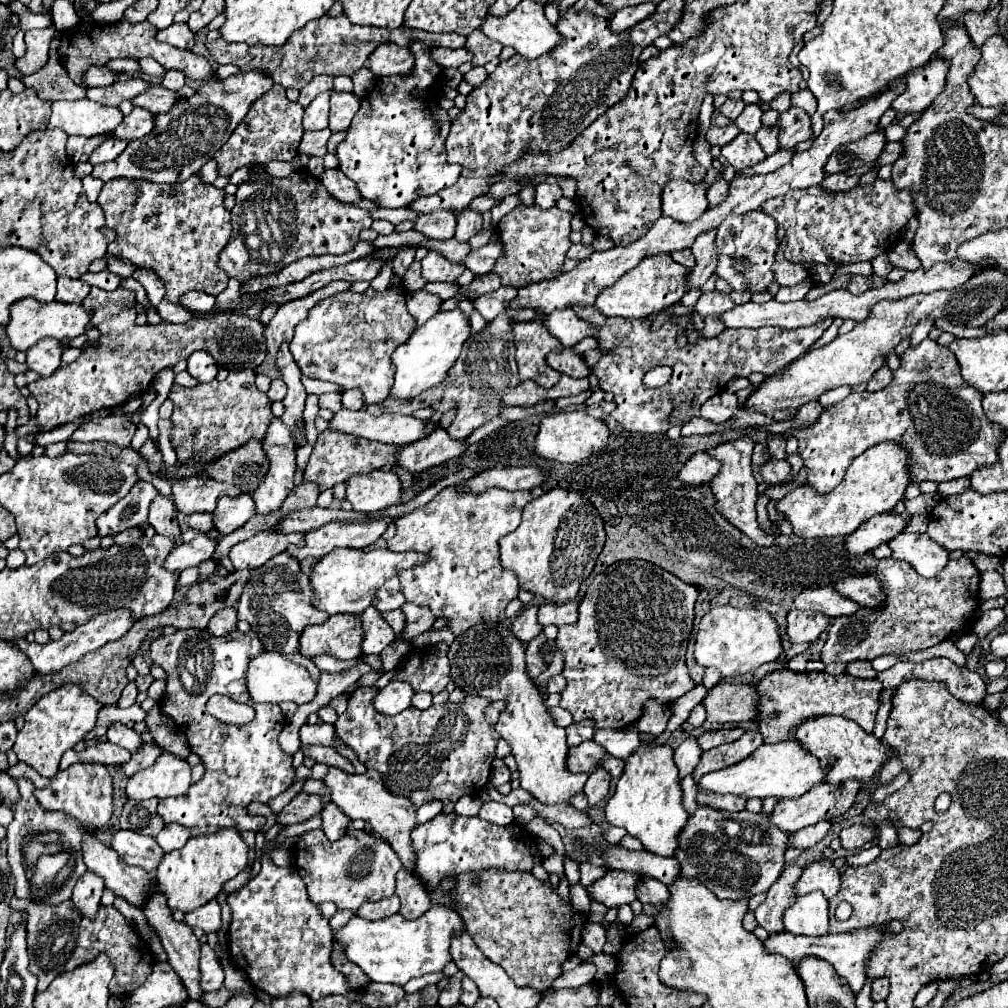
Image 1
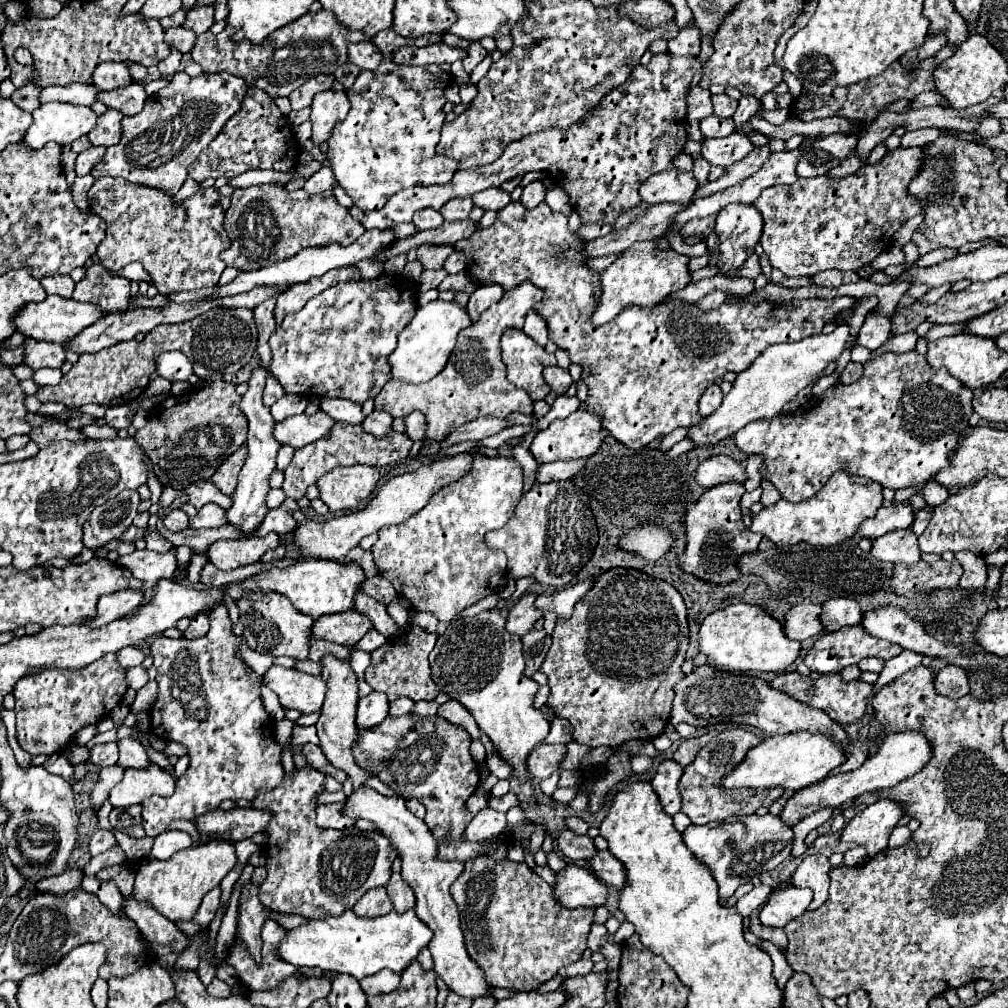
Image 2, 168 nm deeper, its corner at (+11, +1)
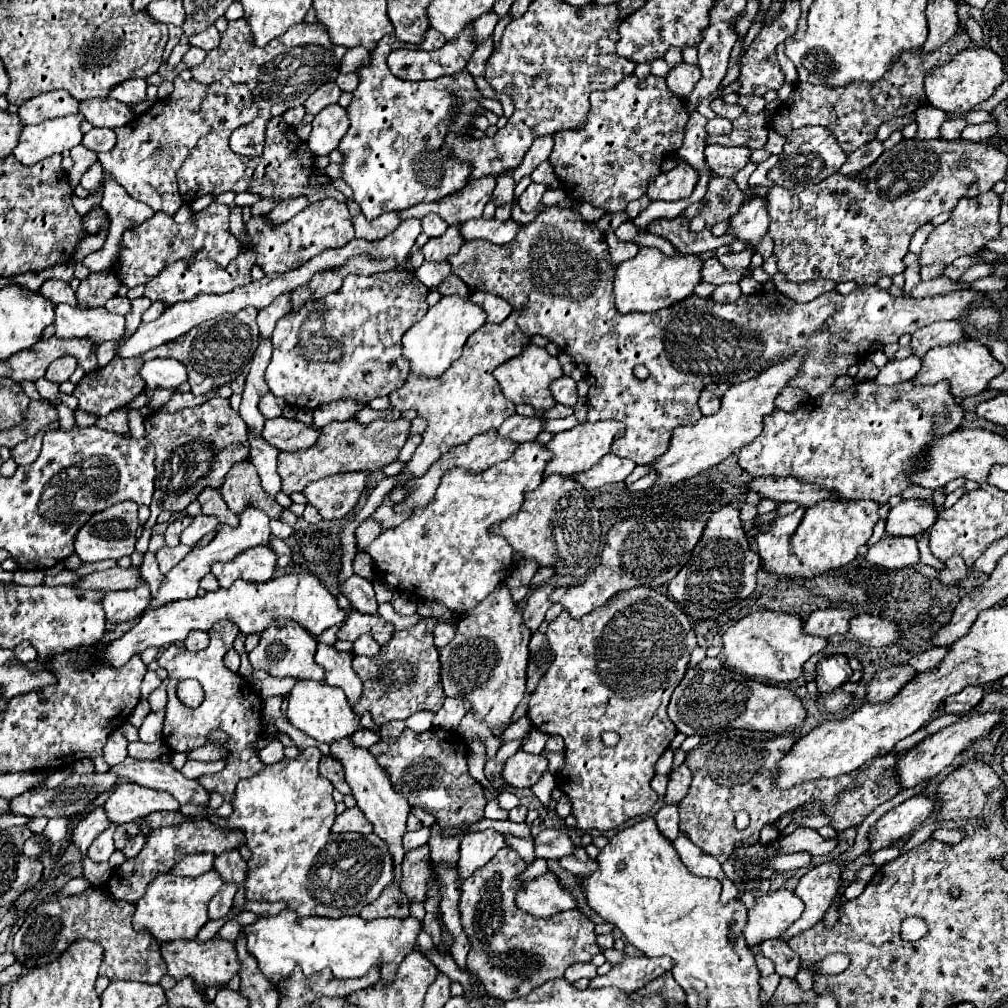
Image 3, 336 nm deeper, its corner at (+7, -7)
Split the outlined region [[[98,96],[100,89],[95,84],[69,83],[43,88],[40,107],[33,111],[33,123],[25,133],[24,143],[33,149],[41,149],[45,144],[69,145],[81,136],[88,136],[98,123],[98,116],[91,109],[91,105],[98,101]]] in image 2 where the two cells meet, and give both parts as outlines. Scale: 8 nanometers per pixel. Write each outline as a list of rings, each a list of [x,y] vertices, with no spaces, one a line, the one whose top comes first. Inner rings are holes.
[[[69,83],[65,86],[50,86],[41,91],[40,101],[42,103],[62,102],[73,103],[91,107],[98,101],[100,89],[95,84]]]
[[[42,103],[32,116],[33,123],[23,141],[33,149],[50,143],[69,145],[81,136],[88,136],[98,123],[98,116],[91,107],[73,103]]]

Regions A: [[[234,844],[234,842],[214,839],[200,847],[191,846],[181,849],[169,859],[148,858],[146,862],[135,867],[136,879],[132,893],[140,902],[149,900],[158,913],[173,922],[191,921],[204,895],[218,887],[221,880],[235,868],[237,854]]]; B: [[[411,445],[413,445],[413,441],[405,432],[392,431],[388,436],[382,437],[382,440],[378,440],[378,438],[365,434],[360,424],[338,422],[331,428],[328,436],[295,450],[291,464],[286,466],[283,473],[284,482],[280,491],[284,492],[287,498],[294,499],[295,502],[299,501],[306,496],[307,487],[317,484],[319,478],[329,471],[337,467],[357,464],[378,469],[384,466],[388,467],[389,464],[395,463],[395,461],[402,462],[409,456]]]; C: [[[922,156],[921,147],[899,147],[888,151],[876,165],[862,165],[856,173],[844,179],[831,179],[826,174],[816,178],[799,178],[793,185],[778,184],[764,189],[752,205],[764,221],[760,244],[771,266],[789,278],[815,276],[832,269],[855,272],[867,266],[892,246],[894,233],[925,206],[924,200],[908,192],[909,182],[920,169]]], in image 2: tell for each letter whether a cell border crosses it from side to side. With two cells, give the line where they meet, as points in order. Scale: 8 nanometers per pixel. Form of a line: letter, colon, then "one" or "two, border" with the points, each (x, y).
A: one
B: one
C: one

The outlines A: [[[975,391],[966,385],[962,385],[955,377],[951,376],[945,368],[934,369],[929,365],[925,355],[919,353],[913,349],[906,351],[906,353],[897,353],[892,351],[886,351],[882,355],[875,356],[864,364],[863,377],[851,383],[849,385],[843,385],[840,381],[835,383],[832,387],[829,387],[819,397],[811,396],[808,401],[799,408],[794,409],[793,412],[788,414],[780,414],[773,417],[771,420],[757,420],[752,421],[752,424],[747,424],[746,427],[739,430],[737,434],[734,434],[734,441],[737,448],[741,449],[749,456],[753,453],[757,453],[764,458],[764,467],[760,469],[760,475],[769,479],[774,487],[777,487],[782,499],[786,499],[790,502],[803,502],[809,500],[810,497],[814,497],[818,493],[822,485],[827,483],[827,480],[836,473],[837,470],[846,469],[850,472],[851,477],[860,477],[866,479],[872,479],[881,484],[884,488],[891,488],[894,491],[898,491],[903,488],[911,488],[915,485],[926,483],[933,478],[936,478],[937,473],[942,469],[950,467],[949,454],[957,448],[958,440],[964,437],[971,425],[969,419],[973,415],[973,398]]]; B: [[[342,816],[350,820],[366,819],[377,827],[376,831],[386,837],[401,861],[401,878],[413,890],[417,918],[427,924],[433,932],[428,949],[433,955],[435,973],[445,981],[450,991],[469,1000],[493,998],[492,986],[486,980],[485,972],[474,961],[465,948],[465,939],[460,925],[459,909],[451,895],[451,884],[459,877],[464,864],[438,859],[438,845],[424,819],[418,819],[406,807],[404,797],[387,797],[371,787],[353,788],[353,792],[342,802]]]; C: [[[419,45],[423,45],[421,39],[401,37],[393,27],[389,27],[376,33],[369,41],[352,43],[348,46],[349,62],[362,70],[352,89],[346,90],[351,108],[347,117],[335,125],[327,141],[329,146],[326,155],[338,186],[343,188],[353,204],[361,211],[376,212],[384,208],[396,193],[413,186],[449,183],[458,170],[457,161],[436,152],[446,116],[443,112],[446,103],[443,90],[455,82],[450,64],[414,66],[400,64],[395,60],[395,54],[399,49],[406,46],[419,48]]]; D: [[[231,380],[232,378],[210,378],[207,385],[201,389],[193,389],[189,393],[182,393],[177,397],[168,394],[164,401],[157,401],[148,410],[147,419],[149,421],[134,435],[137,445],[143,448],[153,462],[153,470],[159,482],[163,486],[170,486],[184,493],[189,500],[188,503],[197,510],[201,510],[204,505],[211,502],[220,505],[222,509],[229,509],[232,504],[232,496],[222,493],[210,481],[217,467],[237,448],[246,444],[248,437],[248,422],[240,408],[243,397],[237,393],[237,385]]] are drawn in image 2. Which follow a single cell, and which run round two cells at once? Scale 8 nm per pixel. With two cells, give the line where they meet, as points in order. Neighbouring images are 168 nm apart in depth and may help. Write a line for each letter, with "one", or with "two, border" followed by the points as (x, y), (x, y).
A: one
B: one
C: two, border (370, 39), (380, 50), (383, 59), (376, 68), (362, 70)
D: two, border (209, 480), (198, 480), (189, 483), (182, 491)

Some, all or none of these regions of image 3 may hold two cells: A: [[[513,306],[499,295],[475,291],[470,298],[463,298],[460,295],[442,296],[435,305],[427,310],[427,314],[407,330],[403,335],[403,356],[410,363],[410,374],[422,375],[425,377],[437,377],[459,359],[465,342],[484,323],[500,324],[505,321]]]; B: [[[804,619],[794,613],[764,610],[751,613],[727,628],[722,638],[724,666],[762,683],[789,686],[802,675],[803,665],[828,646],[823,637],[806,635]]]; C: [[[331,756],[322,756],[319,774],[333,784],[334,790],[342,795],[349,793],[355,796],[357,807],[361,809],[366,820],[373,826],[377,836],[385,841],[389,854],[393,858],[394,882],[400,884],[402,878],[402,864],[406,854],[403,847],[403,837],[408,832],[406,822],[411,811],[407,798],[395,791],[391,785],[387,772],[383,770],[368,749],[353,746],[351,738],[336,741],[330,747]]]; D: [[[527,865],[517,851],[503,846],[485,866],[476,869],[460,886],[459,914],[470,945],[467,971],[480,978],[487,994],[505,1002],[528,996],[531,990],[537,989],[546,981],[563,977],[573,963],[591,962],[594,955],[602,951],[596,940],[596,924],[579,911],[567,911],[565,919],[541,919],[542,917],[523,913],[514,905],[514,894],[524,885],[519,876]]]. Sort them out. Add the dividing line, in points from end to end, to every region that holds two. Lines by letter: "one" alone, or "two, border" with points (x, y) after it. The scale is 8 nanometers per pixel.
A: two, border (470, 298), (483, 309), (486, 314), (486, 321)
B: one
C: two, border (331, 756), (342, 766), (344, 780), (352, 792)
D: one

